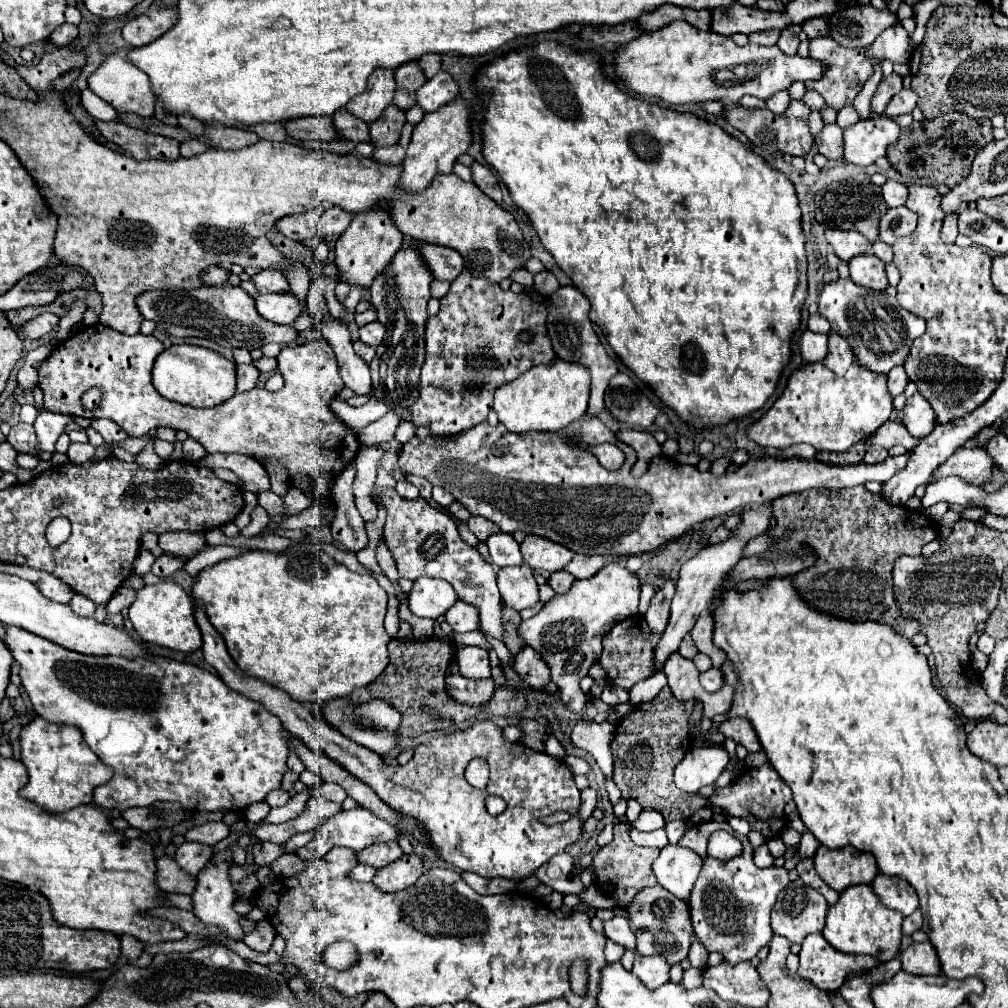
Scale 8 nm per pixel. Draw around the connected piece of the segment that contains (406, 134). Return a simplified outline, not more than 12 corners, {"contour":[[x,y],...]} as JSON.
{"contour":[[405,124],[395,146],[375,148],[373,158],[383,164],[401,164],[413,124]]}

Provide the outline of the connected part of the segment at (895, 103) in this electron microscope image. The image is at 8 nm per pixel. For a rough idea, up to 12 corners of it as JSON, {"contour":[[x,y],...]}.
{"contour":[[911,88],[891,98],[885,114],[889,118],[909,114],[917,106]]}

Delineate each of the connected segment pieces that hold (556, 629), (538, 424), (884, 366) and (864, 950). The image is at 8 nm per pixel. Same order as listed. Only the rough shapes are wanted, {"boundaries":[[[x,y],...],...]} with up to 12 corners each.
{"boundaries":[[[619,562],[521,622],[567,710],[603,636],[639,612],[637,574]],[[555,358],[495,390],[511,432],[563,430],[591,374]],[[837,278],[819,314],[859,364],[903,364],[925,320],[897,298]],[[871,886],[847,888],[823,936],[879,962],[901,950],[903,914]]]}

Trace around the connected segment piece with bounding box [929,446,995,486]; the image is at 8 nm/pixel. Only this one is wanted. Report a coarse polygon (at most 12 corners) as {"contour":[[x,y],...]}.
{"contour":[[957,448],[929,478],[981,486],[995,464],[985,448]]}

